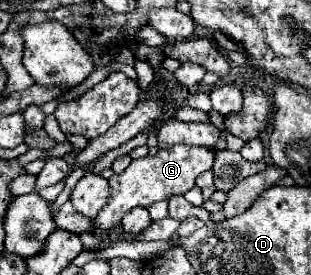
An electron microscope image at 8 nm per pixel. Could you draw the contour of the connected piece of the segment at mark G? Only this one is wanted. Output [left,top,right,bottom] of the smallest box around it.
[92,144,214,238]

